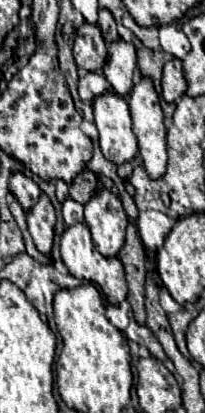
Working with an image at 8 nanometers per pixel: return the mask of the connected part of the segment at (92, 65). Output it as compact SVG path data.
M85 22L77 30L73 42L73 56L79 68L87 72L101 72L107 60L107 44L97 26Z

